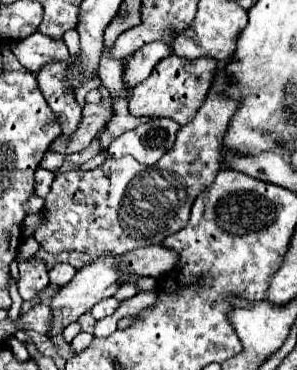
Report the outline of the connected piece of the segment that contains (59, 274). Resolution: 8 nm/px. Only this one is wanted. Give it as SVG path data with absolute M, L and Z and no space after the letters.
M56 263L56 265L48 271L50 283L52 283L52 285L58 285L58 287L70 283L70 279L72 279L74 275L76 275L76 269L74 269L72 265L68 265L68 263Z

